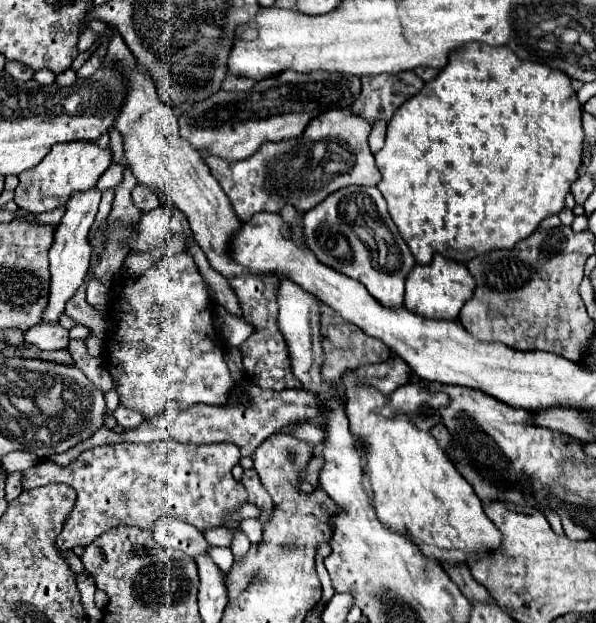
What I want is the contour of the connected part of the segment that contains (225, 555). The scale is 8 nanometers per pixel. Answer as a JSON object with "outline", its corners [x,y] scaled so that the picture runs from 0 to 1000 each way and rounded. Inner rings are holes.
{"outline":[[[352,878],[352,894],[356,900],[362,900],[362,907],[383,920],[389,904],[393,904],[393,894],[389,894],[389,884],[386,881],[376,881],[376,878]]]}

